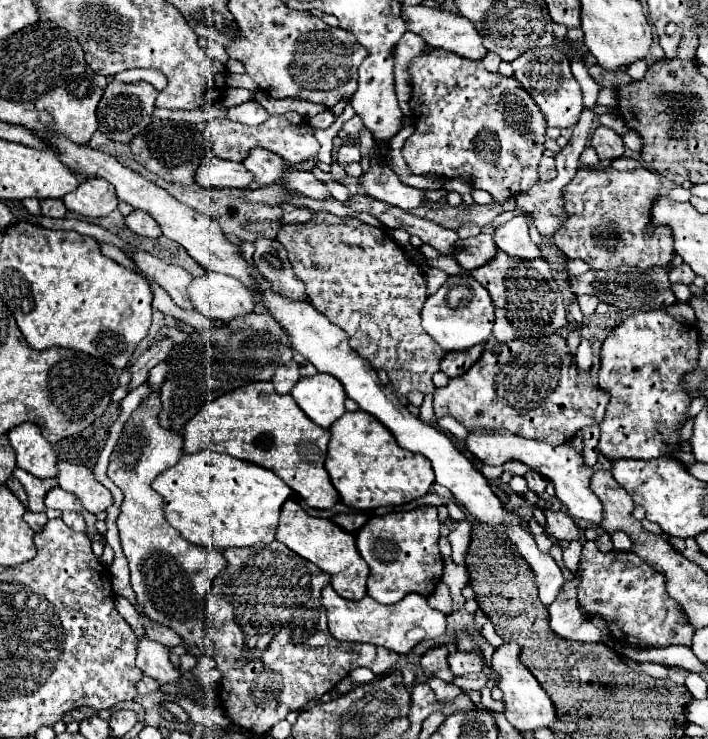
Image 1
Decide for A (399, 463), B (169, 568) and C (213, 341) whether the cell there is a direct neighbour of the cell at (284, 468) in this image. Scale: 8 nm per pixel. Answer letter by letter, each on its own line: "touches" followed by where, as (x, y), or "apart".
A: touches (327, 470)
B: touches (182, 444)
C: touches (220, 396)

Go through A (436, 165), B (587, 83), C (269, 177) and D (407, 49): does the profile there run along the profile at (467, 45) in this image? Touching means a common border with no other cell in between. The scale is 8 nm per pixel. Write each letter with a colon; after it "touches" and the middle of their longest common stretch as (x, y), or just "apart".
A: touches (457, 54)
B: apart
C: apart
D: touches (417, 35)

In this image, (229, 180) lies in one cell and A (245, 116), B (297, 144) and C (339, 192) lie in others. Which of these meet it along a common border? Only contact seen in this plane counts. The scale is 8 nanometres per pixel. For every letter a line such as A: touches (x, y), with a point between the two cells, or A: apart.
A: apart
B: touches (224, 158)
C: apart

